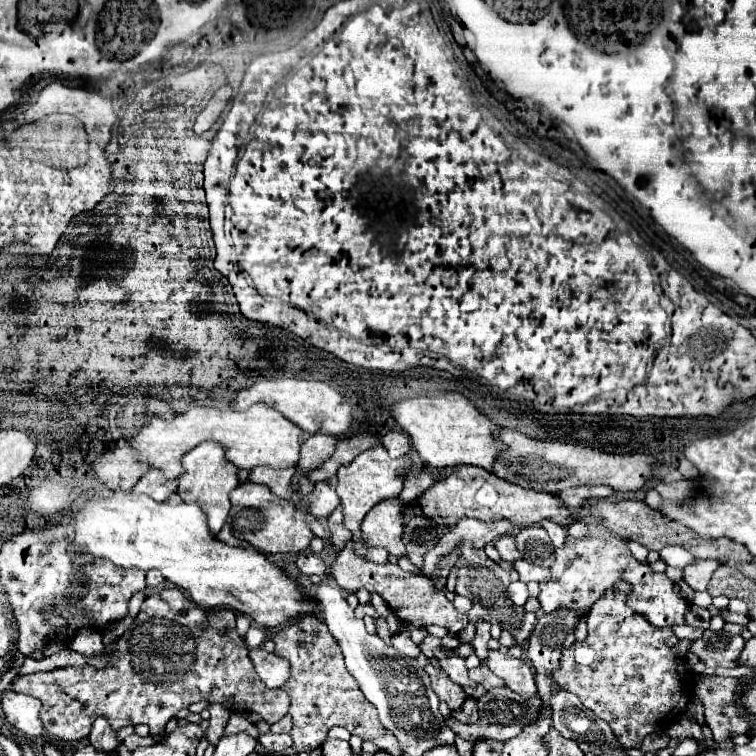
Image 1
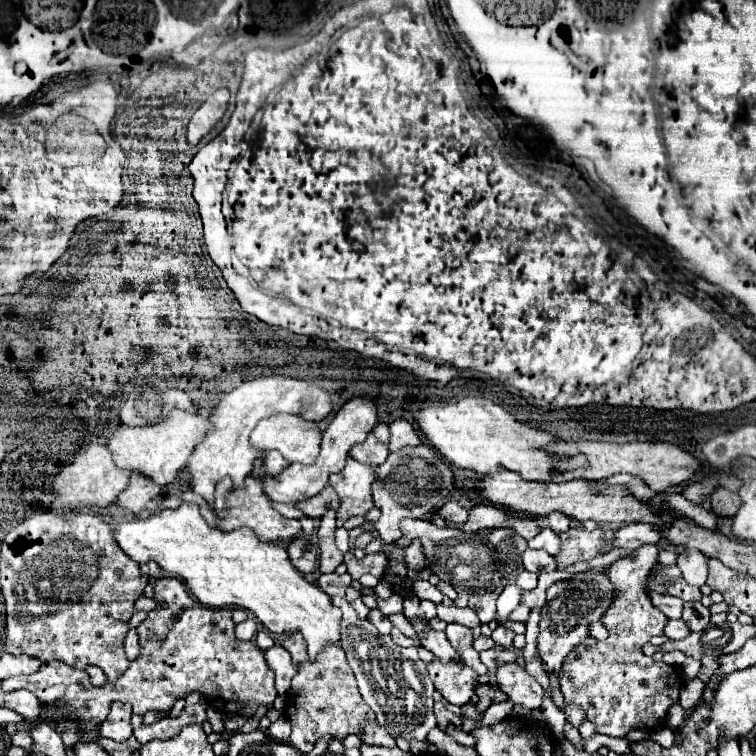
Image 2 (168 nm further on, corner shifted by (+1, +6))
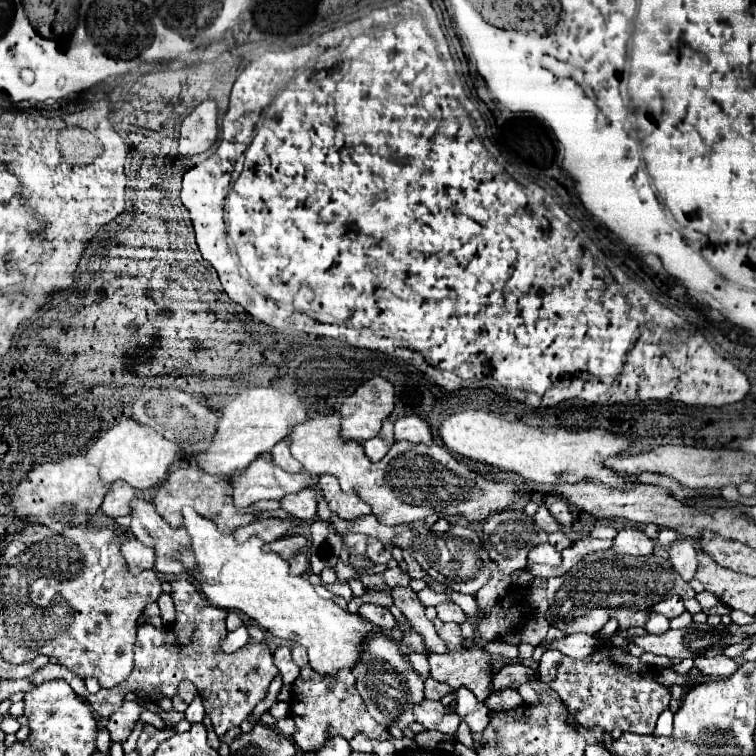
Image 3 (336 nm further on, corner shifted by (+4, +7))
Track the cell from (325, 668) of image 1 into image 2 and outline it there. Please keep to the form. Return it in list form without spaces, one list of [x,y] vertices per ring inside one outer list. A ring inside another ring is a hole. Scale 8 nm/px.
[[[289,633],[281,645],[291,653],[293,665],[297,667],[297,675],[293,677],[291,689],[285,695],[285,717],[293,725],[289,737],[293,747],[307,755],[315,741],[325,733],[335,735],[335,739],[345,739],[349,733],[353,733],[367,745],[395,747],[395,739],[377,723],[371,707],[361,699],[355,675],[347,665],[345,651],[339,645],[329,643],[329,647],[325,647],[315,661],[307,657],[307,645],[301,633]]]

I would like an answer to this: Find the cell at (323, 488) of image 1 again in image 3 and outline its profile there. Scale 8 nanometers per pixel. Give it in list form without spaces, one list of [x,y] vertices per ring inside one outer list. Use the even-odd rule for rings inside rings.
[[[300,490],[296,494],[288,494],[280,500],[282,510],[300,520],[310,520],[316,516],[316,498],[314,490]]]

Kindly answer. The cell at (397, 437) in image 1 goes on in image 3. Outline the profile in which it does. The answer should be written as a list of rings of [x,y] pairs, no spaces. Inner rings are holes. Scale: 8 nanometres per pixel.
[[[402,416],[394,422],[394,434],[396,440],[408,440],[408,442],[422,442],[432,444],[434,436],[426,420],[420,416]]]

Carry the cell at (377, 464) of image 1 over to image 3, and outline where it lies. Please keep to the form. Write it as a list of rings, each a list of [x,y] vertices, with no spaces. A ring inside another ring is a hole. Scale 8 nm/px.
[[[332,474],[320,476],[318,486],[320,486],[320,490],[322,490],[322,494],[324,494],[330,510],[334,514],[338,514],[340,518],[354,520],[354,518],[370,514],[370,506],[366,506],[356,496],[356,492],[344,492],[344,490],[340,490],[340,484],[338,484],[336,476],[332,476]]]

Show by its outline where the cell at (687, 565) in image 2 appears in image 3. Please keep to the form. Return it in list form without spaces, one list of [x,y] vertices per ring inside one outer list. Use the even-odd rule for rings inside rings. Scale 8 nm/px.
[[[678,540],[668,548],[670,554],[670,562],[674,566],[674,570],[688,582],[694,578],[696,572],[696,548],[690,540]]]

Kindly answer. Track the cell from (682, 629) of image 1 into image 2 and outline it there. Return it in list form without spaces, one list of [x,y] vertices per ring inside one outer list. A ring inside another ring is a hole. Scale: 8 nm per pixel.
[[[679,619],[679,621],[667,621],[665,625],[665,635],[669,639],[685,639],[685,635],[689,635],[691,629]]]

